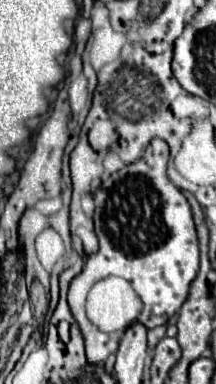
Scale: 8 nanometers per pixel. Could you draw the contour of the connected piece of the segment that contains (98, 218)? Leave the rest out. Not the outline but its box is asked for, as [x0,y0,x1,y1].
[68,138,200,366]

